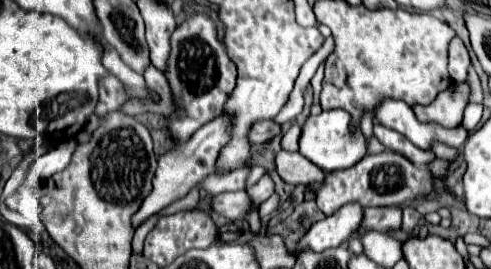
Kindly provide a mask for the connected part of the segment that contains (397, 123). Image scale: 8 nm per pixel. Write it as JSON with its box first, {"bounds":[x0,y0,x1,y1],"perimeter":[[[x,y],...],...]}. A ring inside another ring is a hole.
{"bounds":[375,99,467,149],"perimeter":[[[387,99],[377,109],[375,117],[385,127],[405,135],[419,149],[431,149],[435,143],[443,143],[453,149],[459,149],[467,139],[467,131],[463,127],[445,129],[437,123],[421,123],[415,117],[413,109],[405,101],[397,101],[397,99]]]}

